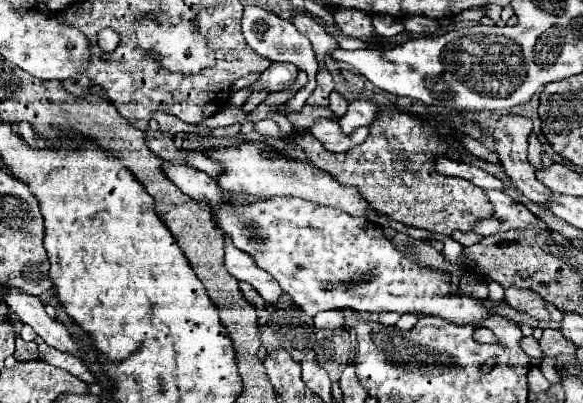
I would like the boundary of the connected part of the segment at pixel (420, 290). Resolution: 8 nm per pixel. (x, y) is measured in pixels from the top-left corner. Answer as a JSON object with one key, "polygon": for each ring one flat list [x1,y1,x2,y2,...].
{"polygon":[[244,193,226,195,230,205,222,205,222,209,212,209,214,223,232,239,232,245,248,253,260,269,266,269,280,287,294,299,294,303,310,317,328,309,354,309,358,313,416,313,416,315,432,315,442,317,454,325,470,325,478,323,494,311,482,303,462,293,460,289,452,289,450,275,440,269,426,267,416,259,402,255,386,237,380,225,366,221,362,217,352,217,342,209,314,205,300,197,246,197]]}

